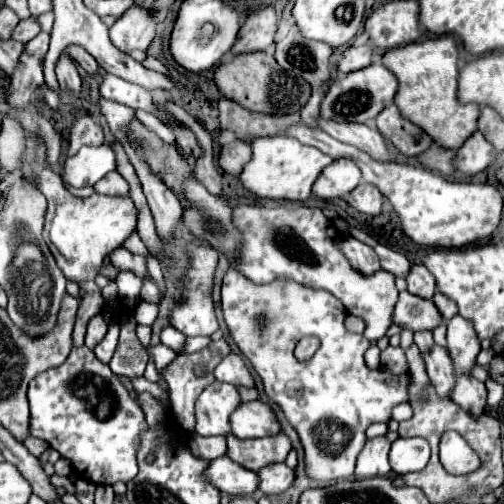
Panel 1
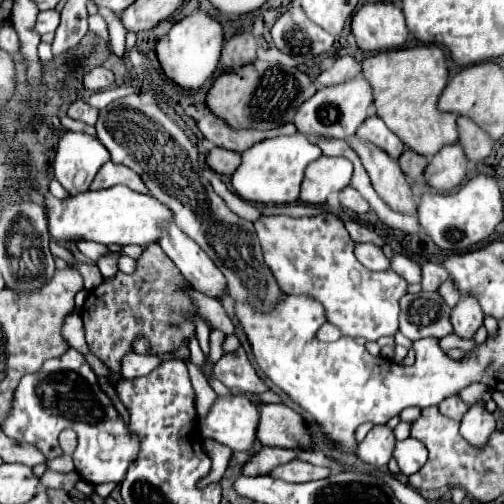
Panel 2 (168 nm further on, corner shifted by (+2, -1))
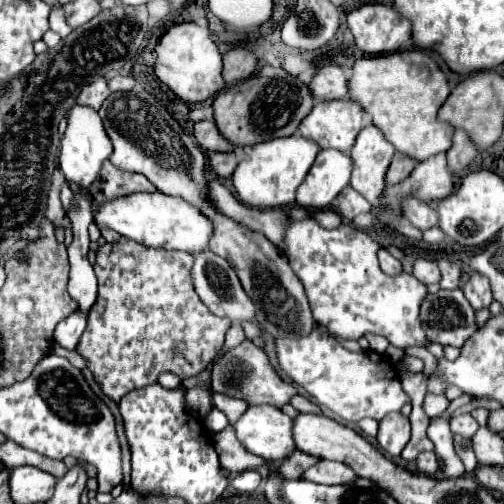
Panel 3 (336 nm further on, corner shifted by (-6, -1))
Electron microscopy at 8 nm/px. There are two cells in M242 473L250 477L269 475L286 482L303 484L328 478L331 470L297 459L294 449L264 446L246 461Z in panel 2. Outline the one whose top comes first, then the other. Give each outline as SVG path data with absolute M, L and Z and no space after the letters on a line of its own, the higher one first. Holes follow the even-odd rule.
M264 446L243 466L243 475L256 477L270 475L276 467L297 459L297 451L288 448Z
M295 459L276 467L269 476L290 483L303 484L315 480L322 480L328 478L330 475L330 468Z

